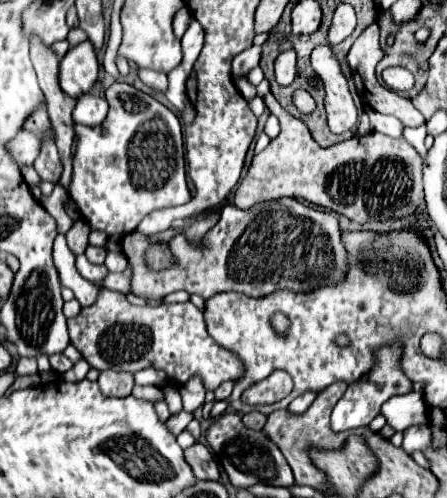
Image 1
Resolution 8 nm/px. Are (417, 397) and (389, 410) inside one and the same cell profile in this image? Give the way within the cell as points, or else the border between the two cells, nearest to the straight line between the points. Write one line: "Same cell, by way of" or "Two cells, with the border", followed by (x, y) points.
Same cell, by way of (403, 409)

